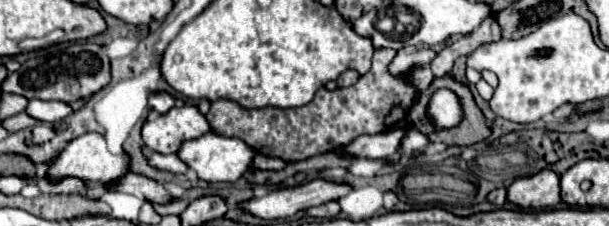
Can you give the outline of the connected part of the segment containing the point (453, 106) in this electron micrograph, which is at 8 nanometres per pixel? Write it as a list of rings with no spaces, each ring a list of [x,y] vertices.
[[[436,89],[430,95],[426,115],[432,119],[432,125],[436,129],[452,129],[452,127],[458,127],[462,123],[462,119],[464,119],[462,101],[450,89]]]

